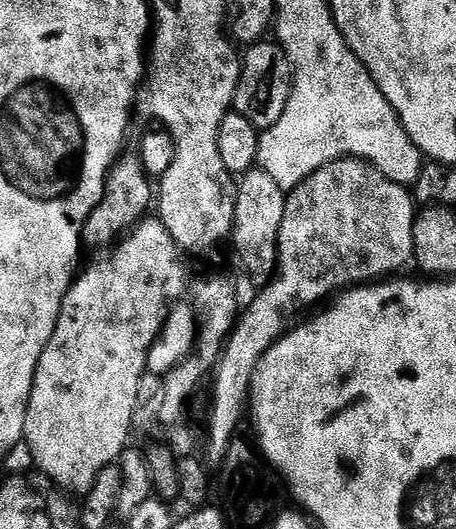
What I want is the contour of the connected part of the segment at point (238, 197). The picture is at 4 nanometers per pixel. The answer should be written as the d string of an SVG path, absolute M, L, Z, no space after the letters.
M260 169L245 172L236 184L231 243L237 246L242 269L257 285L268 283L276 272L279 225L283 225L286 198L286 192L282 191L279 185L275 185L275 181L271 181L266 171Z

